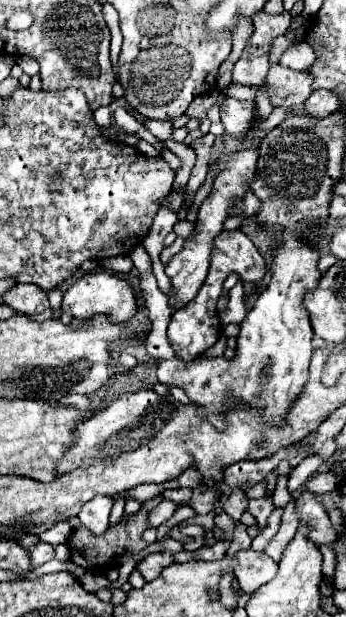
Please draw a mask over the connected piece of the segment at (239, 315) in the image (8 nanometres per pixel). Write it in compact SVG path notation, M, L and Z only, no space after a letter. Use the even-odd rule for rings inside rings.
M237 282L237 286L231 290L231 298L229 298L229 308L225 312L219 314L221 316L221 324L241 324L243 318L247 316L247 308L243 304L243 284Z

